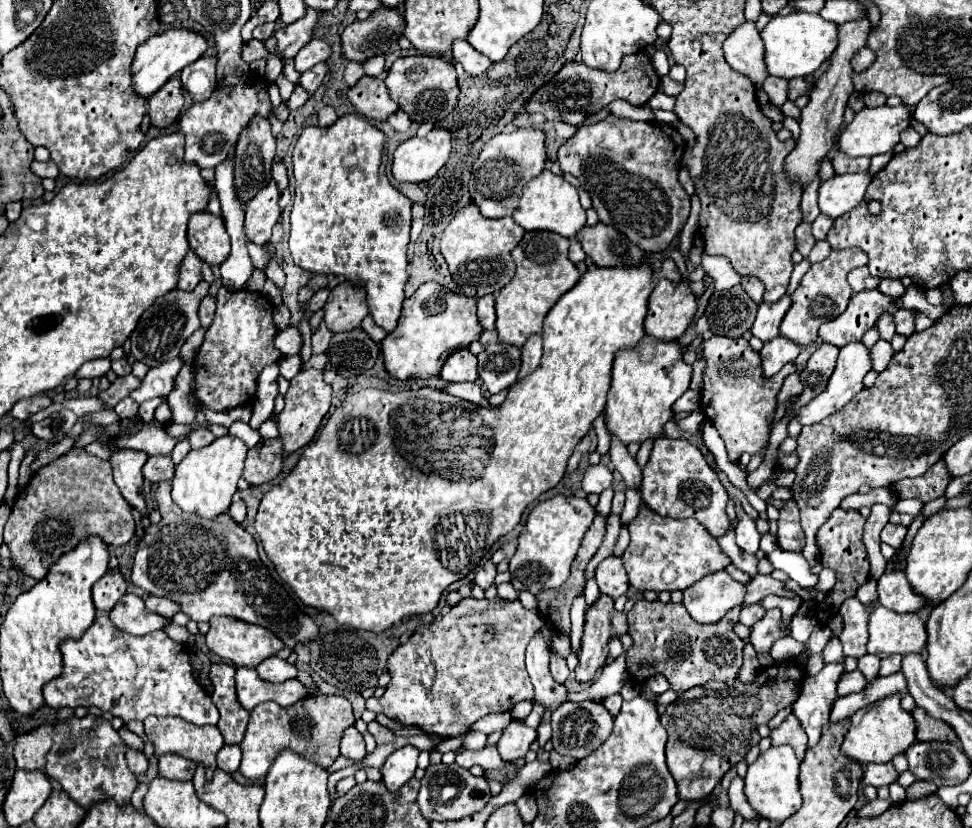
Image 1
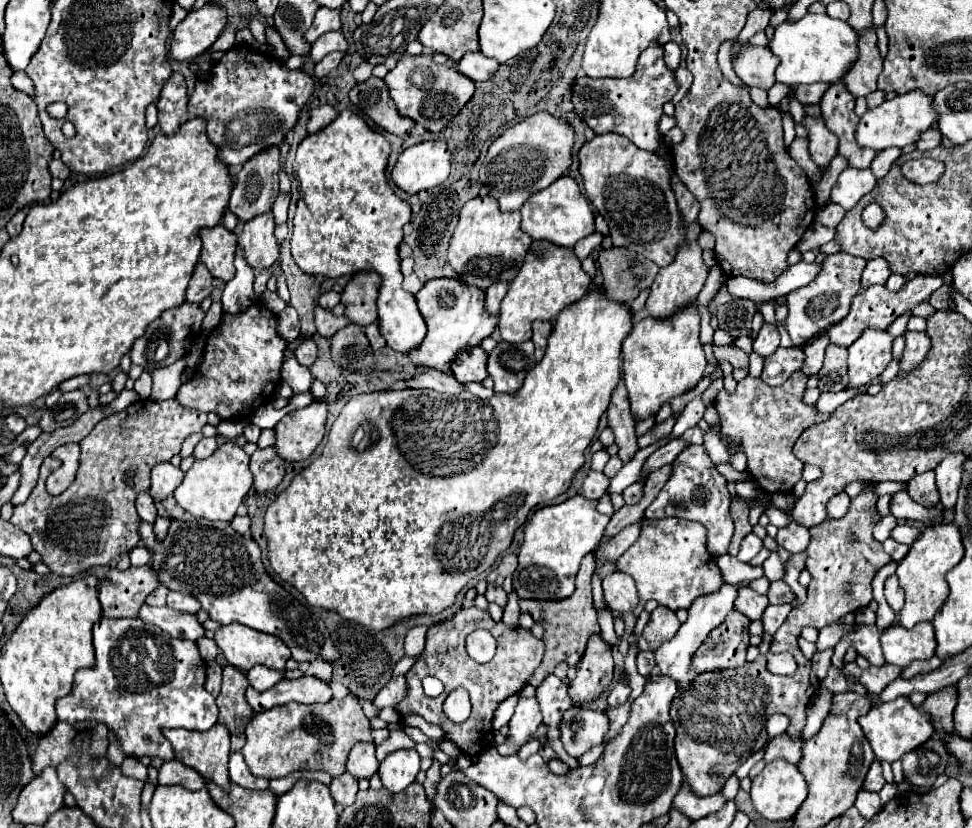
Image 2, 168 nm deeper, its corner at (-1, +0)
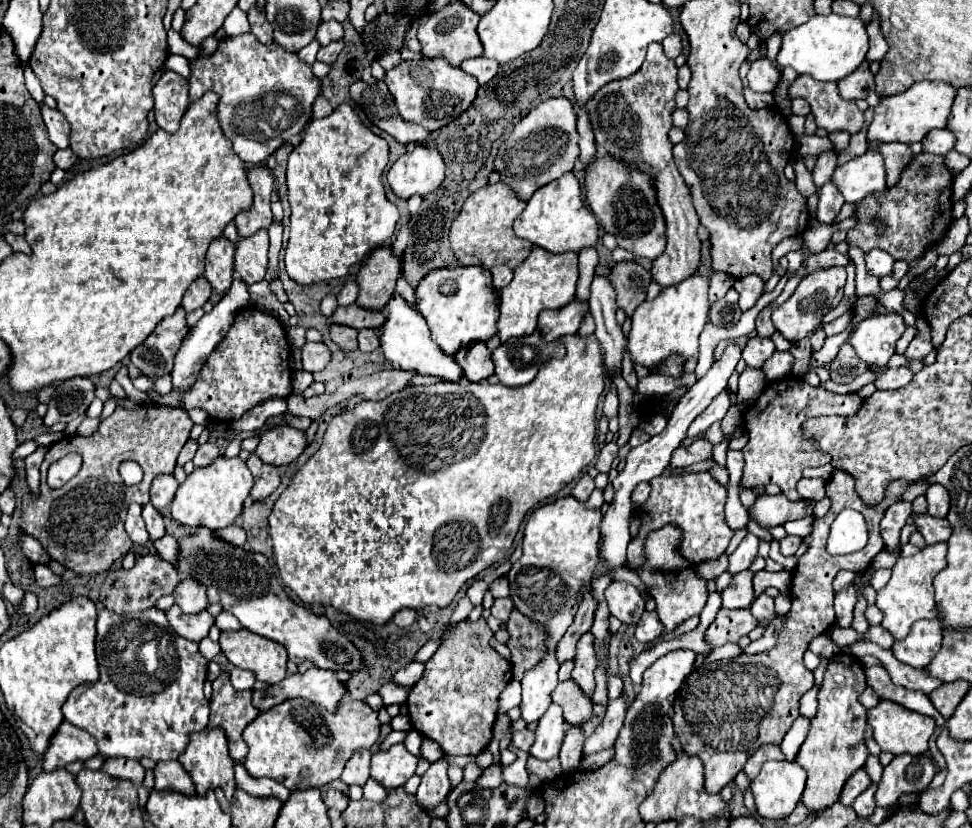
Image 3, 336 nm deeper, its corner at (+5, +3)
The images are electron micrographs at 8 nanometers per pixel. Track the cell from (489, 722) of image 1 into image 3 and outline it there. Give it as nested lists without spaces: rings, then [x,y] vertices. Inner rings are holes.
[[[511,680],[505,686],[505,690],[501,692],[501,696],[499,696],[499,710],[497,710],[497,714],[503,716],[507,710],[519,706],[519,702],[521,702],[521,684],[517,680]]]

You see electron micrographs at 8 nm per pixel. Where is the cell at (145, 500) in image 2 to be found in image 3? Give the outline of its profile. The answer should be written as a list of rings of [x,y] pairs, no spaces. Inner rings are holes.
[[[145,504],[141,514],[143,514],[143,520],[145,520],[145,524],[147,524],[147,532],[149,532],[151,540],[161,538],[161,536],[165,534],[165,526],[163,526],[161,514],[159,514],[151,504]]]

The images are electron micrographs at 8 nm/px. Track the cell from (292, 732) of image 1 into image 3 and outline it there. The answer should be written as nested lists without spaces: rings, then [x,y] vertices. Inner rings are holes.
[[[293,698],[293,700],[285,700],[285,702],[277,704],[271,710],[261,712],[243,730],[243,740],[249,746],[249,754],[243,760],[243,766],[247,768],[247,772],[251,776],[273,778],[289,790],[313,788],[313,786],[319,788],[341,776],[345,762],[353,756],[355,750],[371,748],[379,740],[379,720],[377,720],[377,712],[373,712],[365,702],[359,702],[353,698],[343,698],[335,712],[327,712],[323,706],[307,702],[303,698]]]

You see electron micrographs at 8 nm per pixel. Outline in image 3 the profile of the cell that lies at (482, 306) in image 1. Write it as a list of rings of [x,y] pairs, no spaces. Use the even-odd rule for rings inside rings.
[[[497,266],[497,268],[491,270],[491,274],[493,274],[493,288],[495,290],[505,288],[513,278],[513,270],[507,268],[507,266]]]

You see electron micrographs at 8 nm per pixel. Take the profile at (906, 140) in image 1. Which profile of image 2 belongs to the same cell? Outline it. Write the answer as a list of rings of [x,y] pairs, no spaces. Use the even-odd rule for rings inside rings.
[[[931,127],[929,131],[921,133],[919,141],[917,141],[917,149],[919,151],[929,151],[929,149],[935,149],[941,145],[941,133],[937,127]]]

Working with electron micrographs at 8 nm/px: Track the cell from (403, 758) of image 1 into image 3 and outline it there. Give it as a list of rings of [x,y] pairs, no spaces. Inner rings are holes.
[[[393,744],[385,752],[377,752],[371,758],[371,778],[375,778],[387,790],[403,786],[417,768],[417,756],[413,756],[405,744]]]

